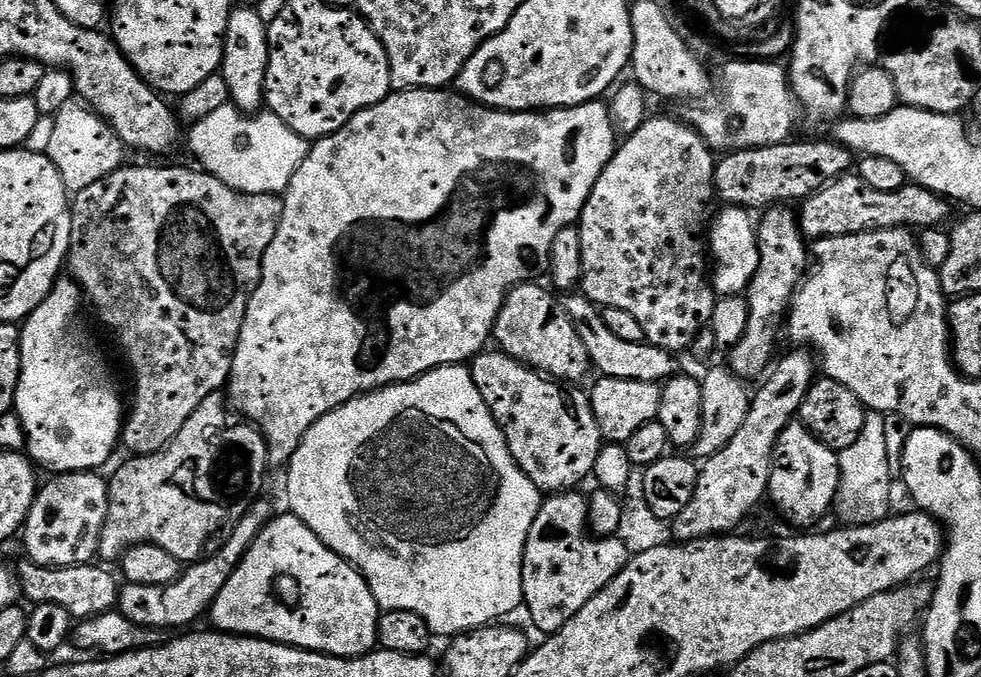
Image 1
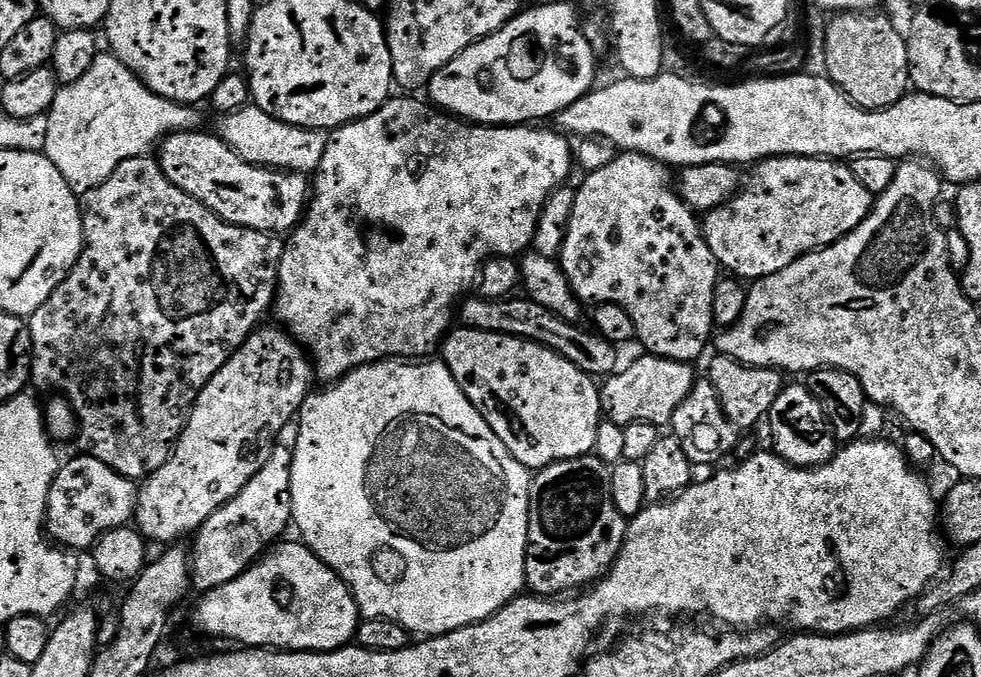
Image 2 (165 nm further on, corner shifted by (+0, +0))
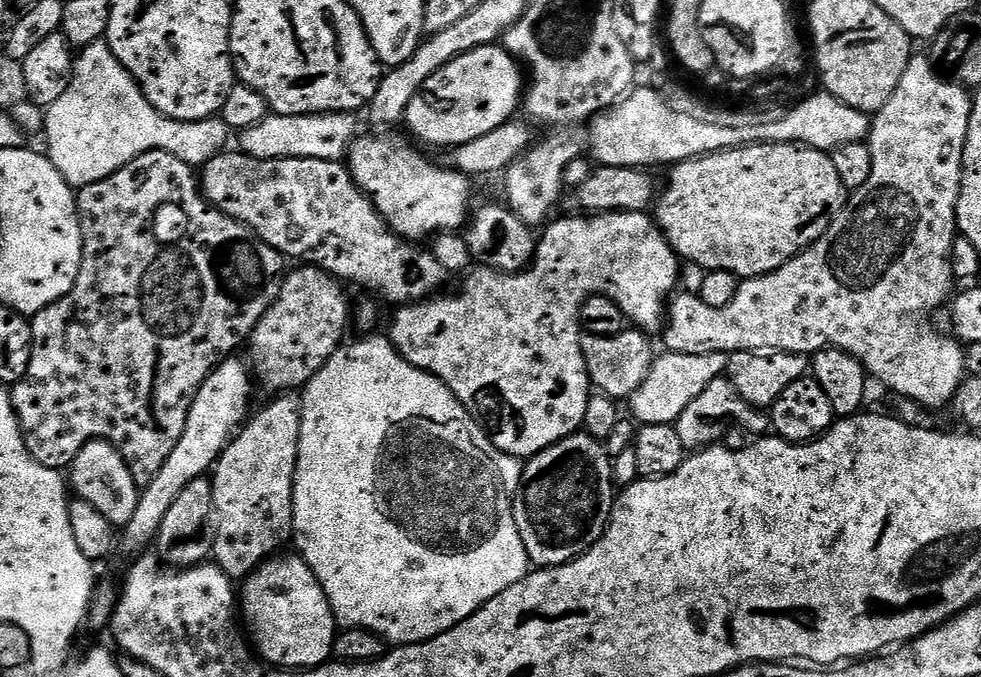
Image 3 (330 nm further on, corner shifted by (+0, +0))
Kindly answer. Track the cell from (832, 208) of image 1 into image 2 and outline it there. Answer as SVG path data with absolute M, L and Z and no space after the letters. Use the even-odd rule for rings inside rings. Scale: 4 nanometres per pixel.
M774 156L759 161L751 172L752 177L749 180L747 177L746 183L731 200L707 213L702 220L704 237L717 265L725 273L744 282L755 282L770 274L778 274L799 256L829 248L853 232L870 214L874 203L872 192L854 178L851 167L836 158Z

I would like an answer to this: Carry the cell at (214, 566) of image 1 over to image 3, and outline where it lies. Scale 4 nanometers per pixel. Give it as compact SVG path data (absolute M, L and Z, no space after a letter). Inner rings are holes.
M292 394L277 395L273 404L266 405L257 416L255 413L243 431L224 449L210 476L216 503L216 541L211 559L234 582L251 576L265 560L275 557L283 549L280 547L287 540L289 543L294 536L292 491L300 441L300 400L294 397Z

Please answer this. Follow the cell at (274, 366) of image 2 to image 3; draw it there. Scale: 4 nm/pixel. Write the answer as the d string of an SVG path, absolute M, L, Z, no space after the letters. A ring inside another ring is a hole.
M296 266L293 272L291 269L285 275L274 306L266 310L250 337L252 356L256 359L255 371L266 391L288 394L303 389L345 343L348 300L340 288L343 288L341 281L320 268Z

